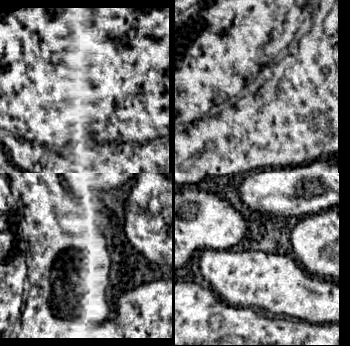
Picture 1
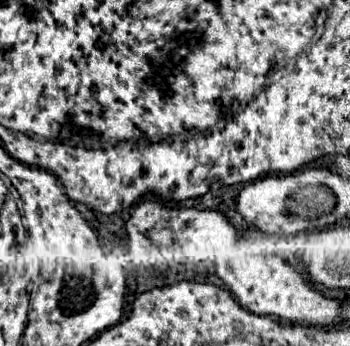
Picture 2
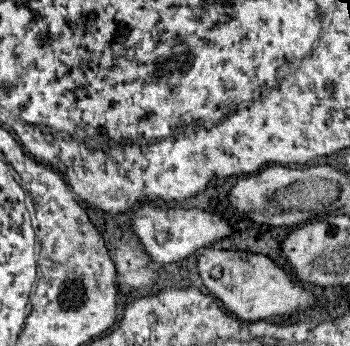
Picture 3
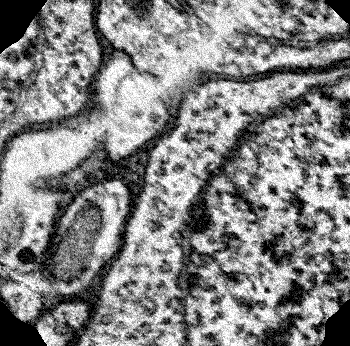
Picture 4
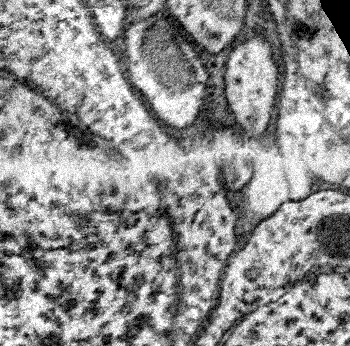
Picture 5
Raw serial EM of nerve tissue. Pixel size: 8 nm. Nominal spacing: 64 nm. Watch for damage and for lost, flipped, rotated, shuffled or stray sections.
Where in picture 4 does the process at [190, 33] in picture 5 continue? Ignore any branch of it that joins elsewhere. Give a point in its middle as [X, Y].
[10, 239]

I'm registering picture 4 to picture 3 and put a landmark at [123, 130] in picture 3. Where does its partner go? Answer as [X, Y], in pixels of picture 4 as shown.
[243, 160]

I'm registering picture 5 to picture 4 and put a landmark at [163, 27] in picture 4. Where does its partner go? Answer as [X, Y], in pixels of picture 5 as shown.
[303, 244]

